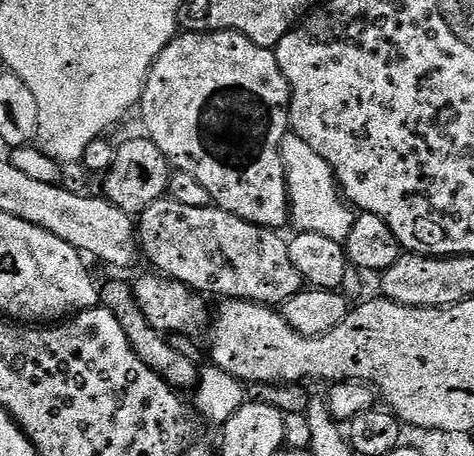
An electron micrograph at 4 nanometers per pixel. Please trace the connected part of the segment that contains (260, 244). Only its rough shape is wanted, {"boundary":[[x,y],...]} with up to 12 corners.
{"boundary":[[166,196],[144,261],[199,295],[281,308],[306,289],[284,233]]}

